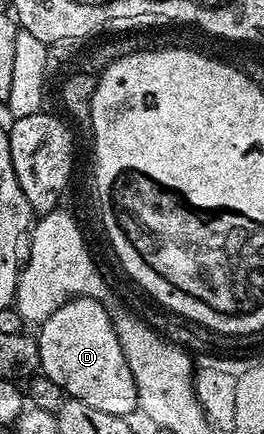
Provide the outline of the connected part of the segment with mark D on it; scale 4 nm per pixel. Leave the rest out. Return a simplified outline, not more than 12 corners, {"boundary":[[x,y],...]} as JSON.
{"boundary":[[72,298],[39,323],[40,370],[119,418],[138,392],[112,317]]}

